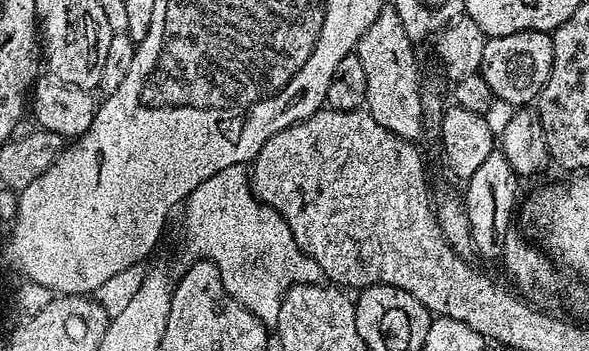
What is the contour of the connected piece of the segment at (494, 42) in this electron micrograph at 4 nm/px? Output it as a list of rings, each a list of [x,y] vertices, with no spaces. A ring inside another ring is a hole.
[[[520,31],[486,38],[479,74],[491,85],[494,100],[510,103],[510,108],[521,109],[532,104],[547,85],[553,64],[553,36],[548,31]]]

